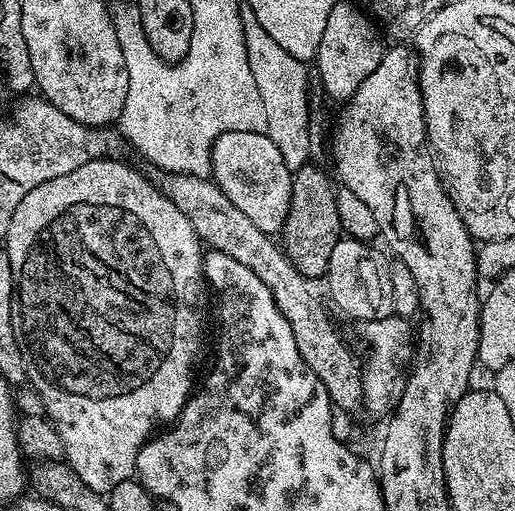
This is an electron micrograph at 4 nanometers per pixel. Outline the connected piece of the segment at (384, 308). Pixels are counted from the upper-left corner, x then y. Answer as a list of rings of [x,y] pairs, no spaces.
[[[343,237],[331,251],[325,283],[332,301],[349,317],[359,323],[394,316],[390,258],[375,249],[370,242]]]

